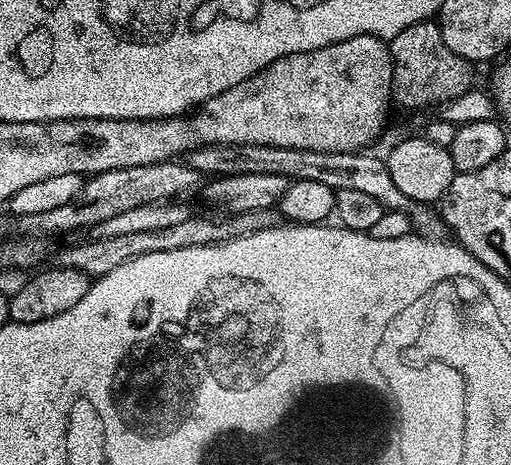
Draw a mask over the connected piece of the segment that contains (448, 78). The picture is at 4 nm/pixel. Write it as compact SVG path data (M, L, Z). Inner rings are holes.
M435 20L419 21L402 35L390 42L392 51L392 95L395 104L404 109L432 109L443 107L458 95L466 95L474 87L472 81L473 62L462 55L454 55L442 39L442 31Z

